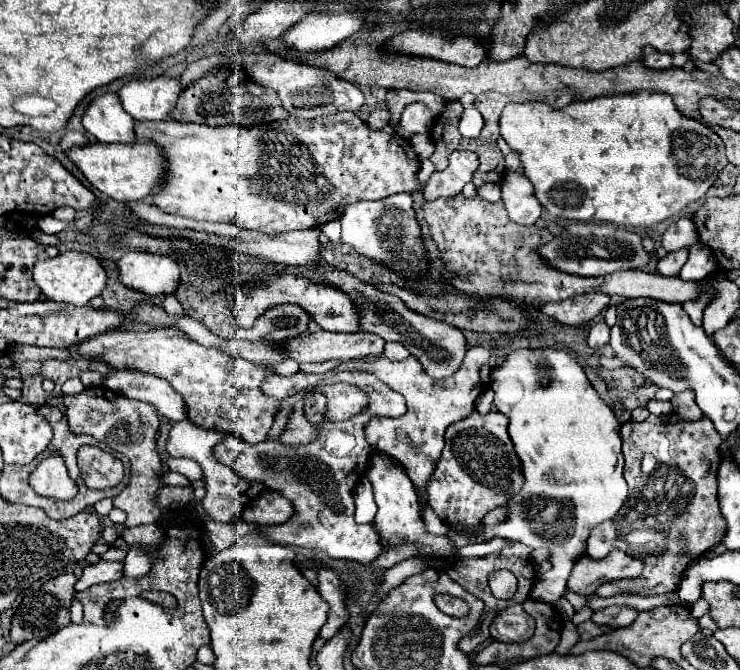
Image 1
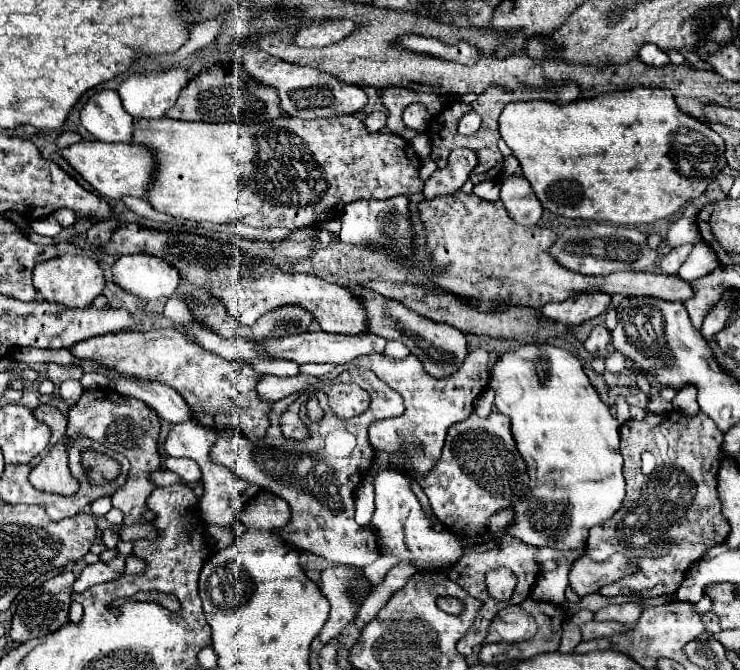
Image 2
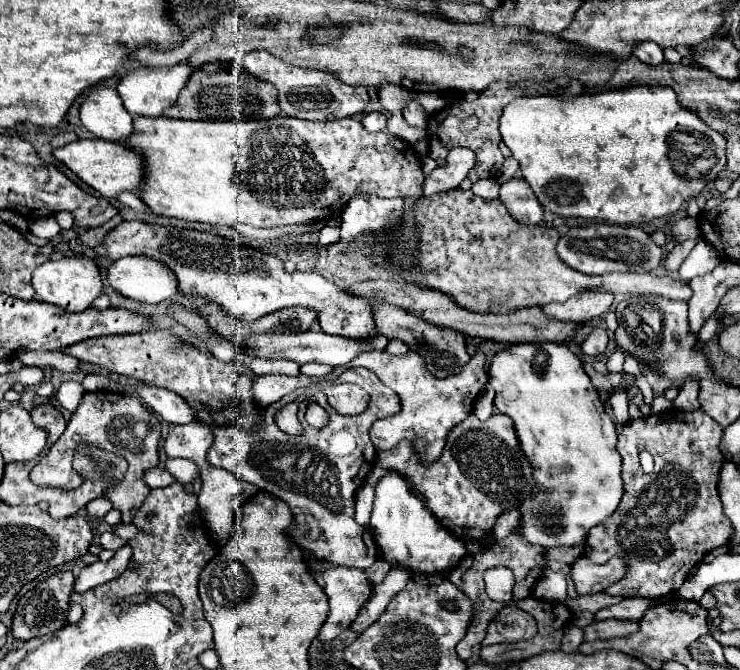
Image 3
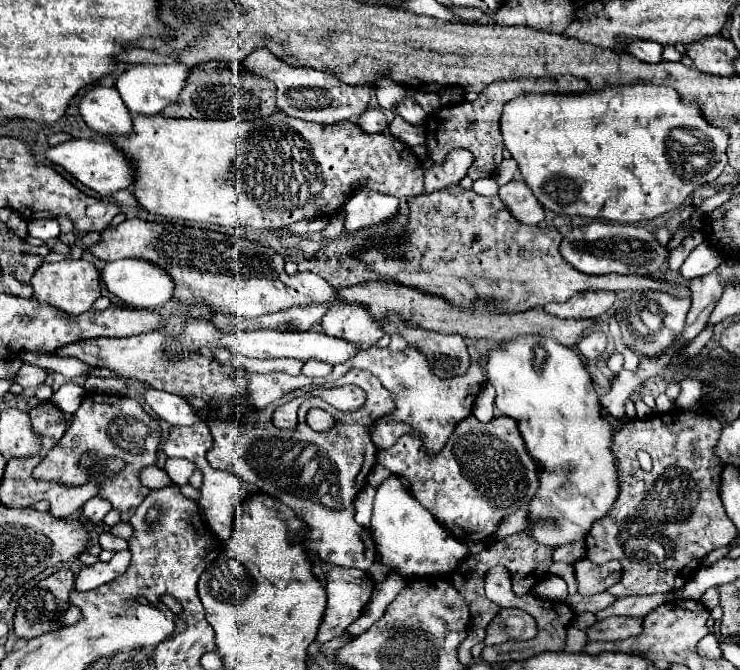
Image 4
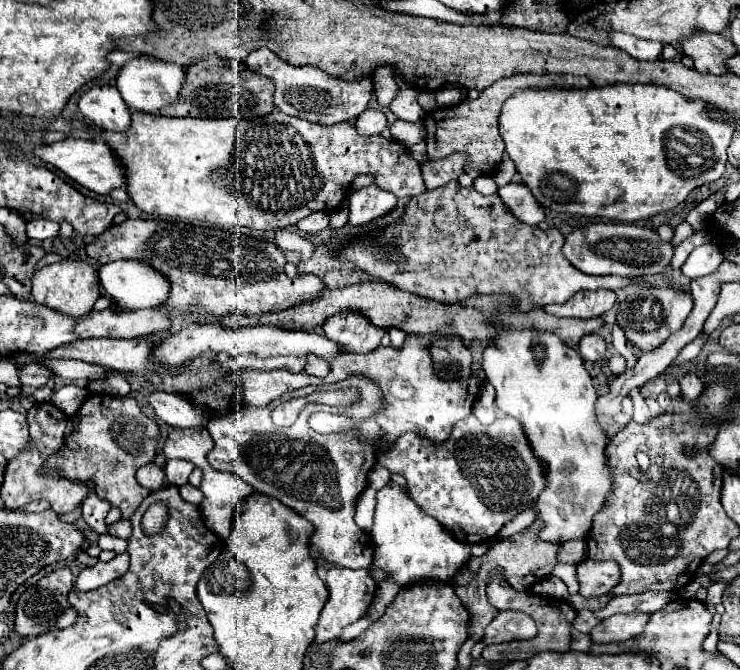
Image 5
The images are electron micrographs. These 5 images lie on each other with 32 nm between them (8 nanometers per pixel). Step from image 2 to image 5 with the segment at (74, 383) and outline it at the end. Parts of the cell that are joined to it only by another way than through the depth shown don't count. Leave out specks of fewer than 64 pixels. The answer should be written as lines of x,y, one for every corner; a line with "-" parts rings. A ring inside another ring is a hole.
68,384
52,394
52,404
58,406
66,416
74,416
78,412
80,404
88,398
88,394
90,392
86,388
78,388
74,384

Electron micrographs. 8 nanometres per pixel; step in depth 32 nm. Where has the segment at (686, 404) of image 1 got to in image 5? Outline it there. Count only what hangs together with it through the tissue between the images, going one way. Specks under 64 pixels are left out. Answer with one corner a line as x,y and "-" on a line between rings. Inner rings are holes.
686,374
682,380
680,380
680,388
682,388
682,398
688,400
688,402
694,402
702,390
702,382
698,380
698,376
694,374

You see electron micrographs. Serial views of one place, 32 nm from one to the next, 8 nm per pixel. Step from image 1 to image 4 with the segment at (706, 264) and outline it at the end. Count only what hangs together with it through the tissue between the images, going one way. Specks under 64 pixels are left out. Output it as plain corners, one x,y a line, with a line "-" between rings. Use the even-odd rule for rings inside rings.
712,242
698,244
690,252
690,256
684,260
684,264
680,266
680,276
686,280
692,280
696,276
710,274
720,262
722,262
722,254
718,252
718,248

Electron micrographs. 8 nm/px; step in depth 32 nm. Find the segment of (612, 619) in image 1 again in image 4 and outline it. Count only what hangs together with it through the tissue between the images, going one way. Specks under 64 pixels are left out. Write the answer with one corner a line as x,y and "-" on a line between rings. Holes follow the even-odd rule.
652,594
652,596
626,596
618,598
612,606
604,608
602,612
596,612
598,620
610,618
610,616
646,616
650,610
658,608
668,600
666,594

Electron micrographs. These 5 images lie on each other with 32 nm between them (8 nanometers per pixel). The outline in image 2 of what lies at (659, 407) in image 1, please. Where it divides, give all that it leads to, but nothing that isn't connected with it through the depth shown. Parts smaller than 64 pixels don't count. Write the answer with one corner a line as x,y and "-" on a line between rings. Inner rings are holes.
659,394
651,397
651,399
648,401
647,407
653,413
671,411
673,409
672,403
662,399

